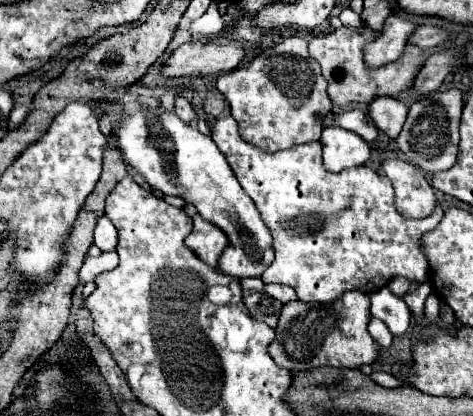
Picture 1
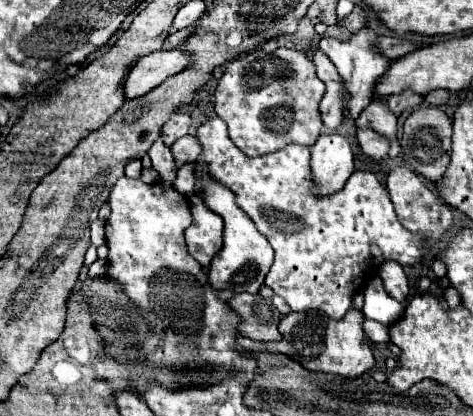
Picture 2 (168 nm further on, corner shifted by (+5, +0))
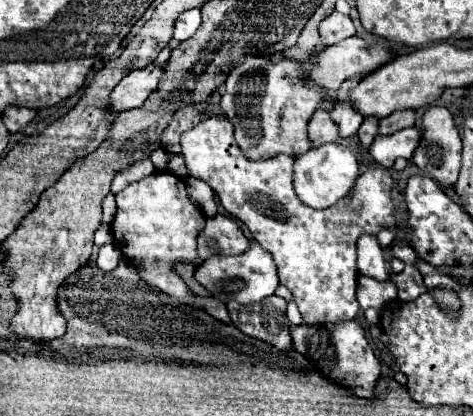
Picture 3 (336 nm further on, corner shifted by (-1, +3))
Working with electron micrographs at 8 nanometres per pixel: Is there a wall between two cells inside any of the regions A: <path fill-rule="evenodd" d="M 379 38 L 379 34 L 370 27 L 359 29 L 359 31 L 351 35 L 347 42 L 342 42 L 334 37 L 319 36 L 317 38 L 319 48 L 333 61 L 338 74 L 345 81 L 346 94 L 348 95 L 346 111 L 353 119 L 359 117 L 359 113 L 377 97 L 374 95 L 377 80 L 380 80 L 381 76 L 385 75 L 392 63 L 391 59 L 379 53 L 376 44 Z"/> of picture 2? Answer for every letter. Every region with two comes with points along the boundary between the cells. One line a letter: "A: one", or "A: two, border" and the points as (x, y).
A: one

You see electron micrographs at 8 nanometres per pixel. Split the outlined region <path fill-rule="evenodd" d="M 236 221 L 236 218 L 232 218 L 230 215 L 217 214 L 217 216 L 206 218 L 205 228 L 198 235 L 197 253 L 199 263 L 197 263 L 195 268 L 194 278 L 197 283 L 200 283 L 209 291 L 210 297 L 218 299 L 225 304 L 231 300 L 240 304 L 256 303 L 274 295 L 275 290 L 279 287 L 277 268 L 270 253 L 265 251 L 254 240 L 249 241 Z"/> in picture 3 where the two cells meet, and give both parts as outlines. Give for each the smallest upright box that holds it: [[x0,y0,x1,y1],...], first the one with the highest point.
[[198,215,251,260],[194,240,279,304]]

